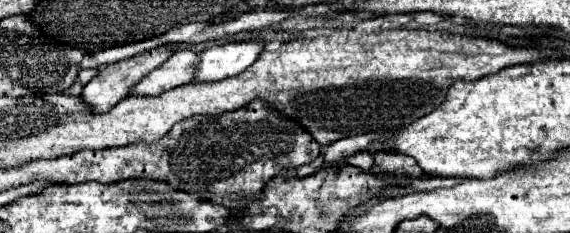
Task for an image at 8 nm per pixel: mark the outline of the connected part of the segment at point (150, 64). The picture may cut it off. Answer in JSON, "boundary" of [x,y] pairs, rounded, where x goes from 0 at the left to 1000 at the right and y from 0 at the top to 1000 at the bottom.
{"boundary":[[[281,197],[246,240],[232,240],[200,275],[182,283],[168,335],[161,335],[144,386],[144,429],[158,446],[165,481],[186,481],[193,455],[221,421],[228,378],[235,378],[253,326],[281,292],[302,240],[298,197]]]}

